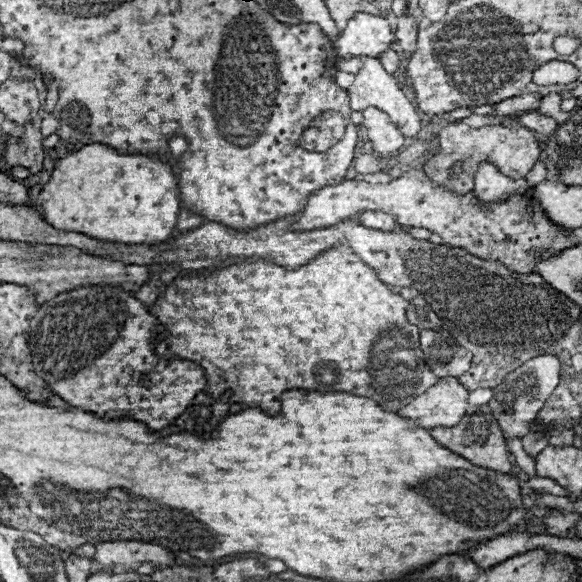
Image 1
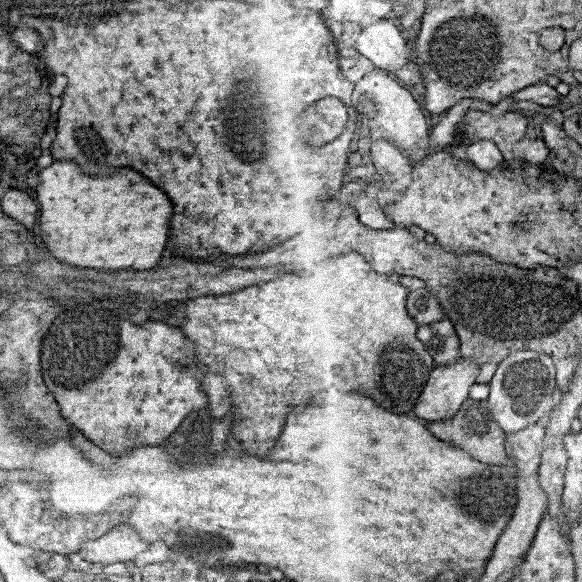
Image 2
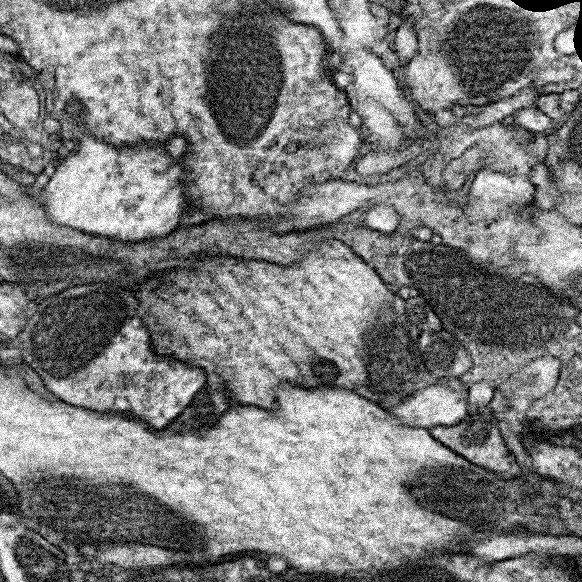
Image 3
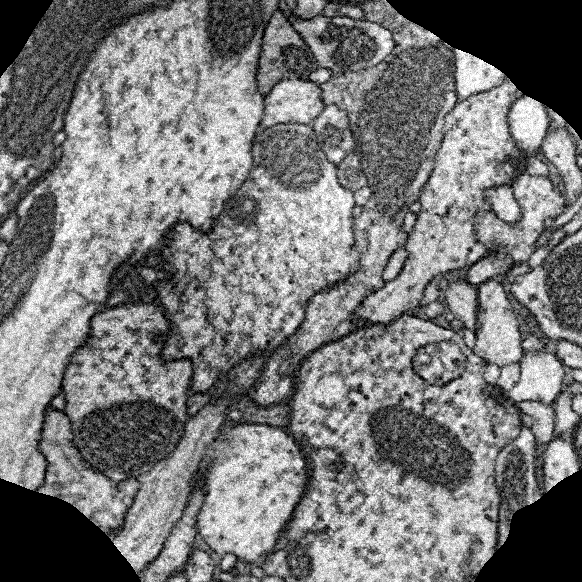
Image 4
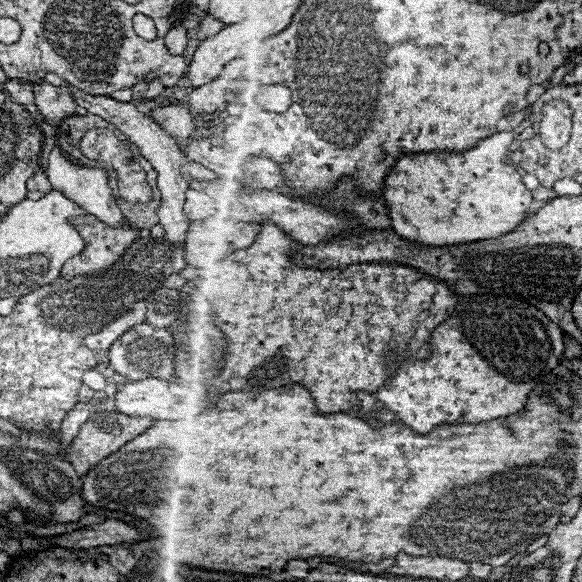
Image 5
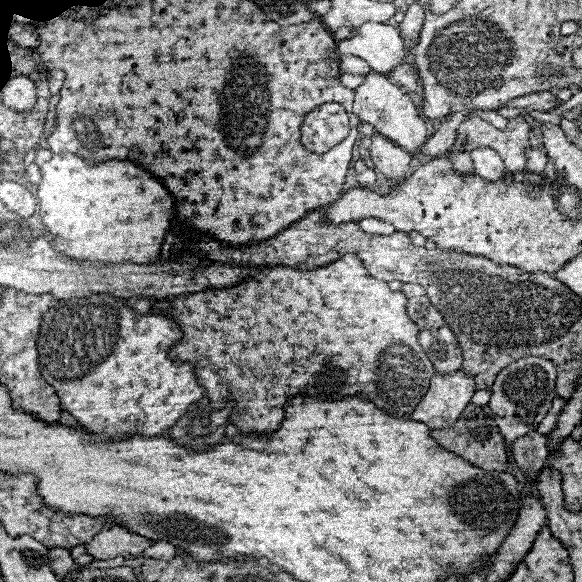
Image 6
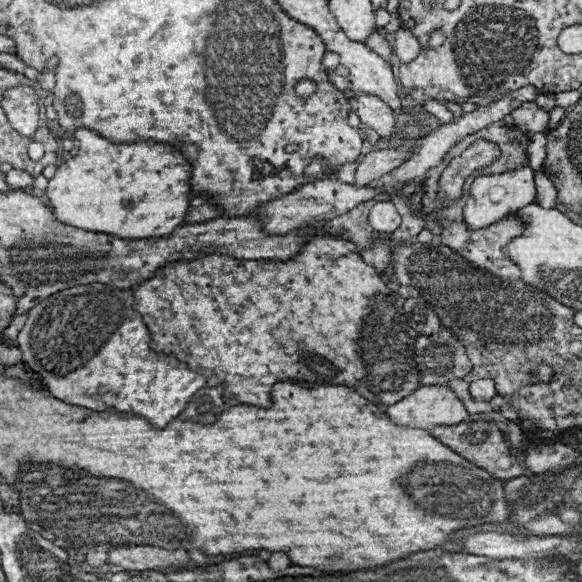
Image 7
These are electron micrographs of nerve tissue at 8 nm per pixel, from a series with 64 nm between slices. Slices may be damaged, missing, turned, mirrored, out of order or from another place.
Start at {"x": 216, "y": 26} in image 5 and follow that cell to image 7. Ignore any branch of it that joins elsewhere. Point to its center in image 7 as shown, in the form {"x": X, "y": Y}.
{"x": 377, "y": 41}

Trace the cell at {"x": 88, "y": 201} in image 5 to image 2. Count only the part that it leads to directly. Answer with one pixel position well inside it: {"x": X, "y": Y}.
{"x": 485, "y": 154}

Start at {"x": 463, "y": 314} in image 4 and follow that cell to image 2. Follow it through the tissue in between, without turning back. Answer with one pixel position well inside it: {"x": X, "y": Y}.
{"x": 396, "y": 171}

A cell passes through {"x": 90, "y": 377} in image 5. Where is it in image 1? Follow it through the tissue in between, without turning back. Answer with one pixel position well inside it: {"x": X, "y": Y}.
{"x": 481, "y": 397}

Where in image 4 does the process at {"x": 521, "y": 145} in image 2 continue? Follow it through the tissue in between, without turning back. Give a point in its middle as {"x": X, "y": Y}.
{"x": 533, "y": 166}

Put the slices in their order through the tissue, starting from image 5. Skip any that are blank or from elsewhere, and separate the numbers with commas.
5, 7, 3, 1, 4, 6, 2

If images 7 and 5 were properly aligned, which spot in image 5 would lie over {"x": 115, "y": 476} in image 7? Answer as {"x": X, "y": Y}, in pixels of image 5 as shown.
{"x": 465, "y": 486}

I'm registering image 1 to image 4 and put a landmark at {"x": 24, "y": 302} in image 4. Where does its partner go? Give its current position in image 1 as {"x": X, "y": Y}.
{"x": 122, "y": 497}

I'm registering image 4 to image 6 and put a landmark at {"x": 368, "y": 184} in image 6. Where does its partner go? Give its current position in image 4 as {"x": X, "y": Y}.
{"x": 422, "y": 294}

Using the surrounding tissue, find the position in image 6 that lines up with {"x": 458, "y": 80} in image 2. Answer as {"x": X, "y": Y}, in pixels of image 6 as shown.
{"x": 459, "y": 86}

